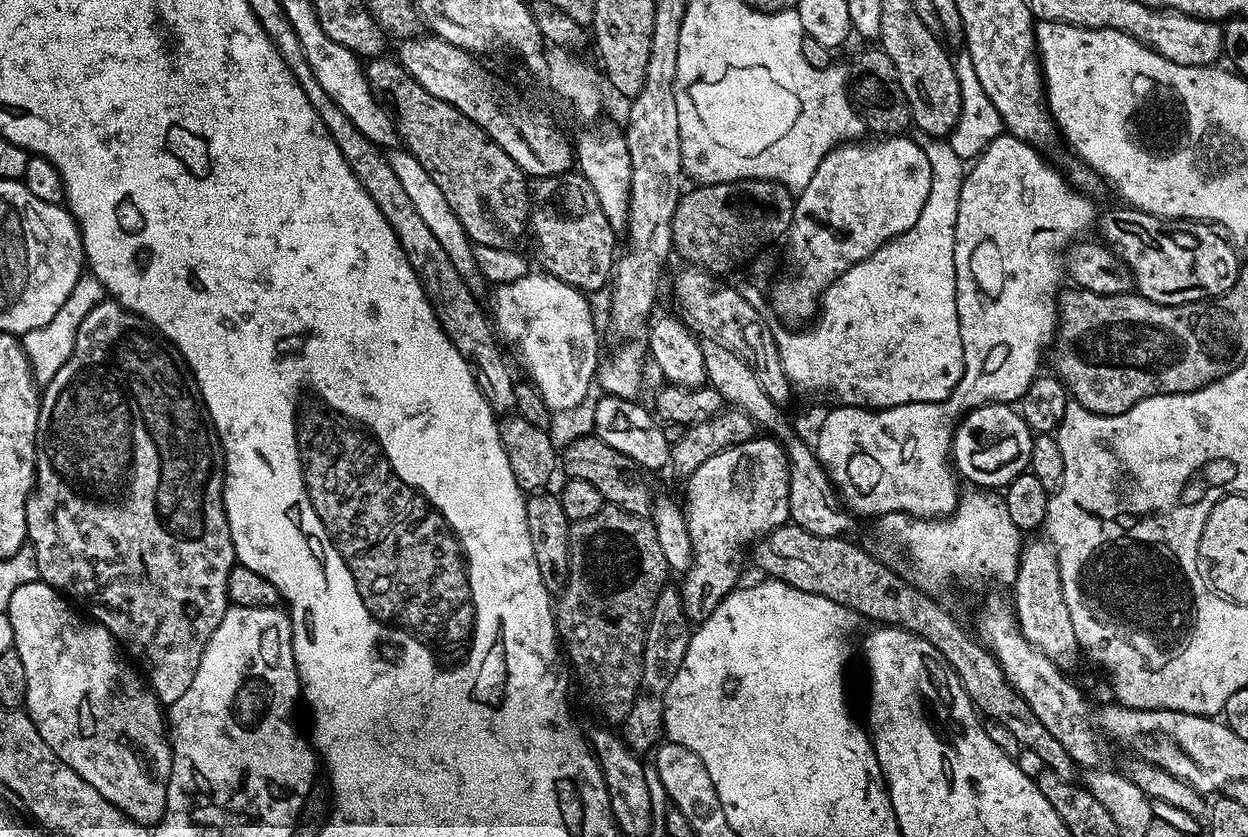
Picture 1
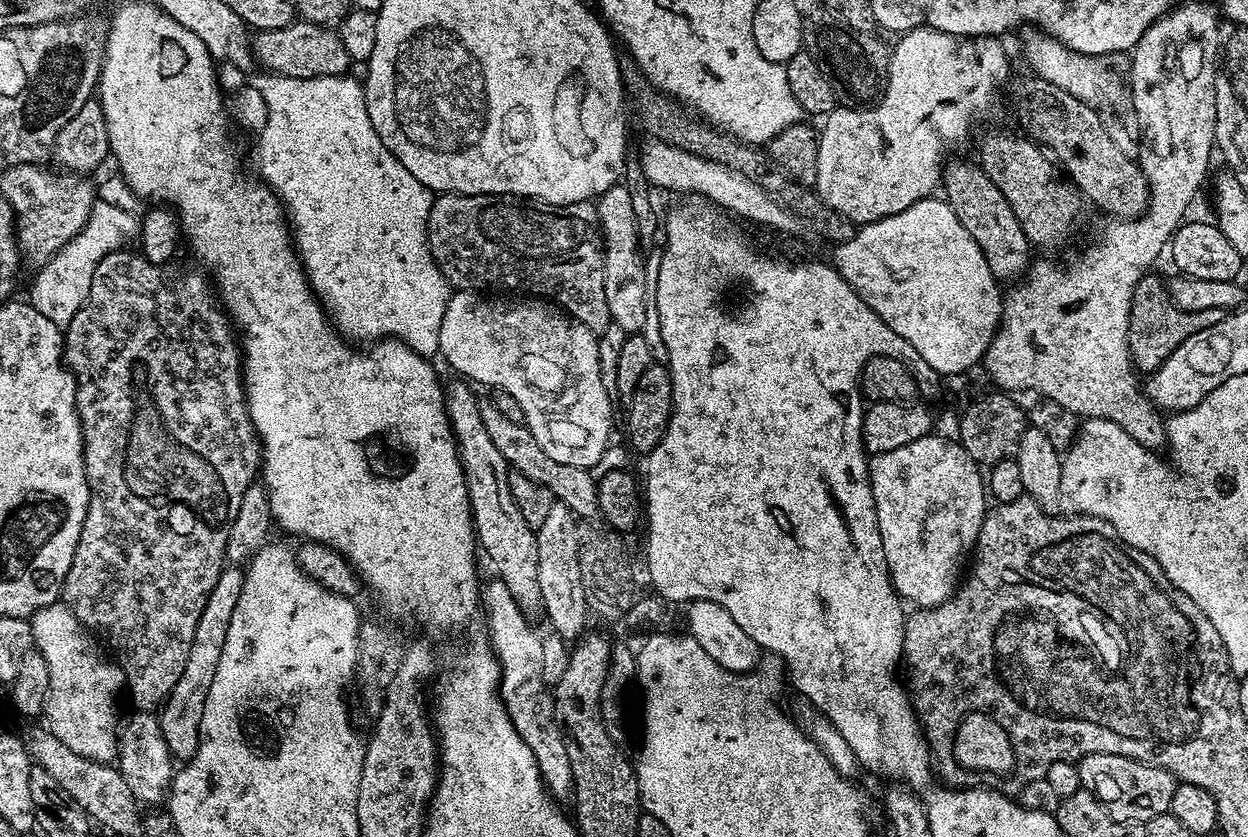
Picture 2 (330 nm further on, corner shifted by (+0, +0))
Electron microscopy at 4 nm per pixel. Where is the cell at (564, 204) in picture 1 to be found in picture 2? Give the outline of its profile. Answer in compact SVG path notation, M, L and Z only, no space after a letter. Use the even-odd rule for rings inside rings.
M445 192L437 195L430 206L428 215L428 249L432 252L438 270L447 278L453 289L462 292L480 292L481 290L496 290L492 288L509 288L512 294L527 294L529 297L543 296L564 309L573 320L586 326L591 332L601 334L608 324L612 323L610 306L606 306L606 286L604 285L604 242L600 235L596 219L595 203L583 204L546 204L531 198L509 198L507 196L458 196L455 192Z

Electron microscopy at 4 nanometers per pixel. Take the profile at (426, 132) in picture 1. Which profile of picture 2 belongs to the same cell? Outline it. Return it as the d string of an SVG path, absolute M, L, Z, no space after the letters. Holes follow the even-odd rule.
M300 18L291 24L282 26L278 30L266 30L265 32L257 31L255 35L251 37L250 43L252 45L252 55L254 57L255 63L257 65L261 64L261 69L267 70L269 73L278 76L289 76L290 78L318 78L319 76L343 76L349 71L350 61L348 55L346 54L346 46L342 46L339 35L331 27L325 26L323 24L312 24L306 19Z

